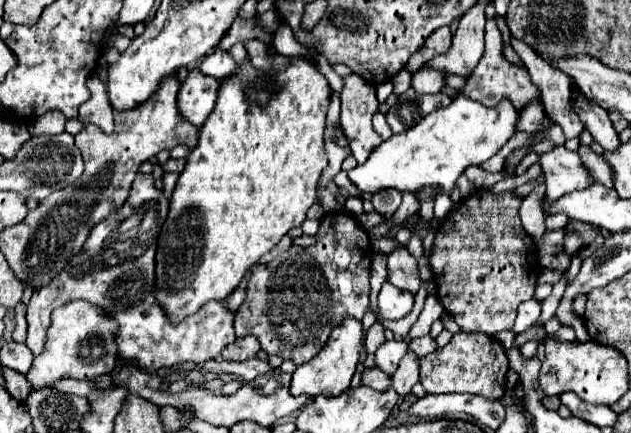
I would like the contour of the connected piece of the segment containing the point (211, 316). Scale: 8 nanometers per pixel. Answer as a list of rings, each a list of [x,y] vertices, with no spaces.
[[[139,173],[127,203],[111,213],[105,221],[93,227],[83,251],[53,279],[47,287],[33,293],[27,307],[27,347],[33,355],[43,353],[45,335],[50,326],[51,311],[59,305],[83,299],[101,307],[109,317],[119,323],[117,347],[119,359],[137,359],[141,369],[157,371],[181,361],[205,363],[215,359],[225,345],[235,341],[233,317],[221,301],[203,305],[201,311],[185,317],[179,325],[171,325],[151,295],[155,281],[155,249],[157,235],[167,217],[169,199],[163,191],[155,189],[151,175]]]

